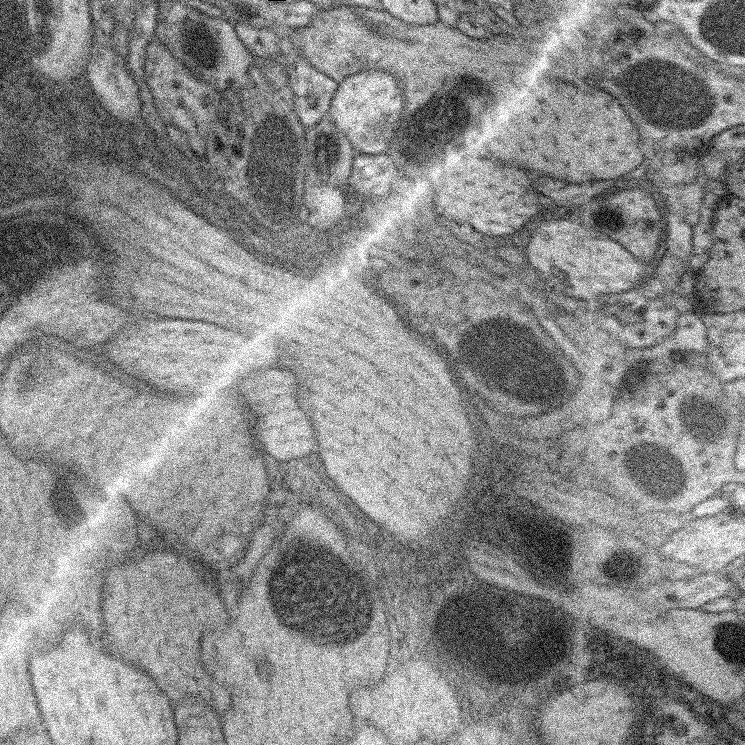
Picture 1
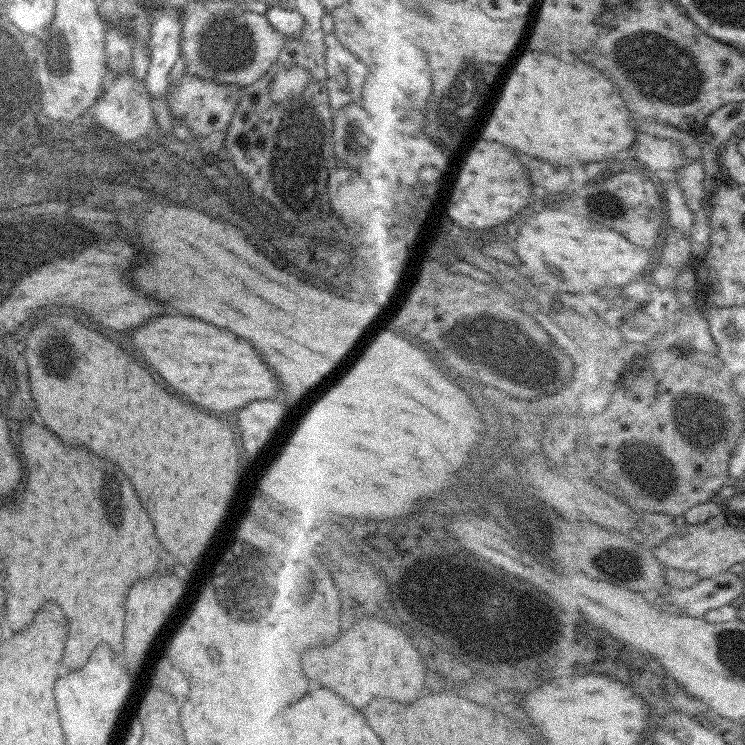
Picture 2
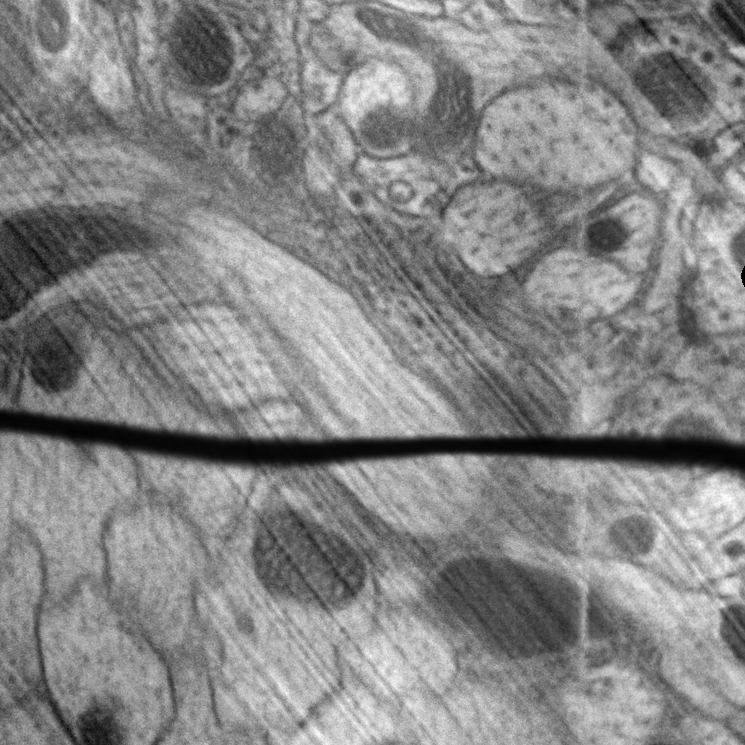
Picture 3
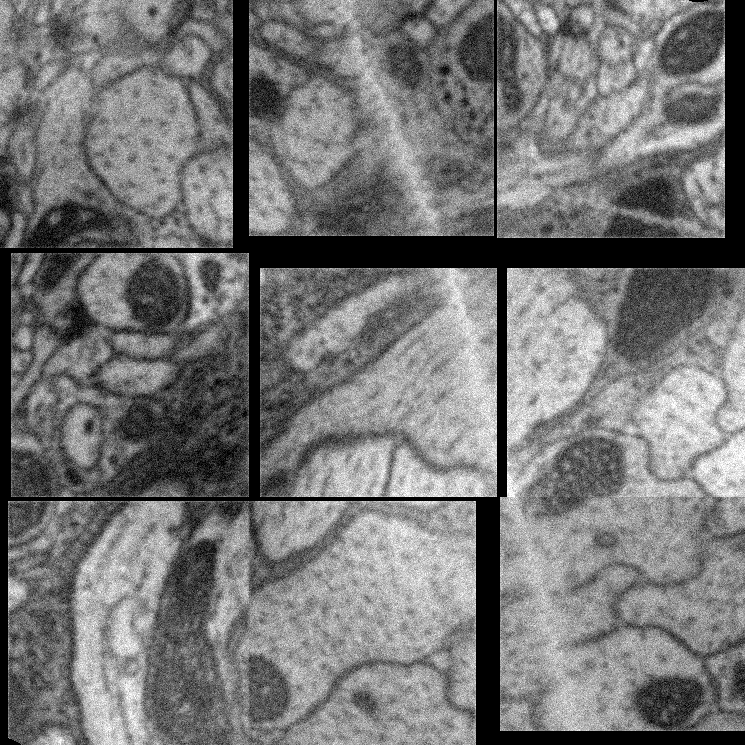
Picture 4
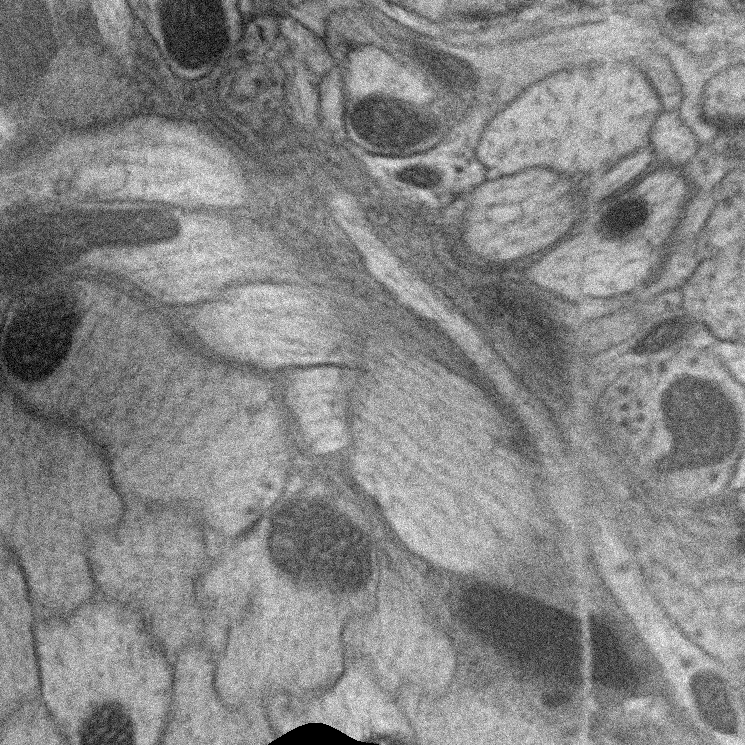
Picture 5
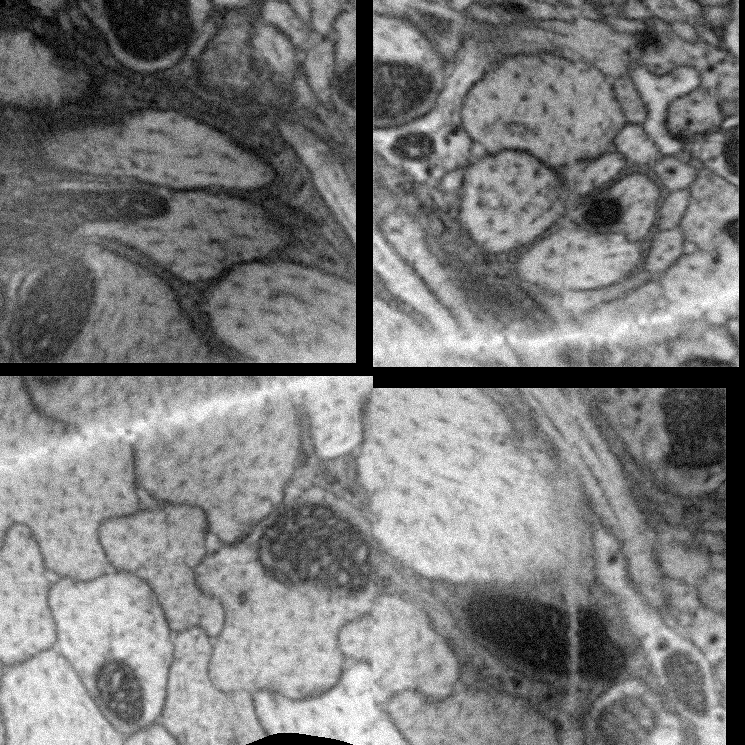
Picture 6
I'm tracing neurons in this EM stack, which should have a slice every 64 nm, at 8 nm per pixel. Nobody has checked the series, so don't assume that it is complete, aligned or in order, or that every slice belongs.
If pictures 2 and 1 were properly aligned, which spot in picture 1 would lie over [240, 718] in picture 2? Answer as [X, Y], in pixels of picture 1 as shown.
[281, 726]

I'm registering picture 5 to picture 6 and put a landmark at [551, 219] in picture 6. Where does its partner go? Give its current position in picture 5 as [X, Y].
[572, 223]

